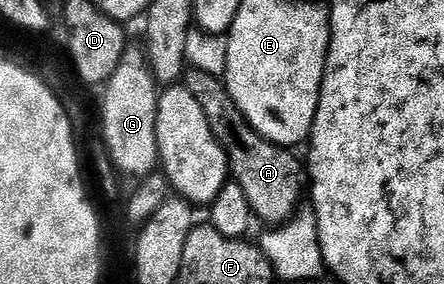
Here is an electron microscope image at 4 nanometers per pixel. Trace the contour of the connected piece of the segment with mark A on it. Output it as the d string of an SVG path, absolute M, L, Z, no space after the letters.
M190 69L185 74L184 87L196 95L196 103L200 103L208 119L208 127L212 127L212 135L216 135L224 147L226 158L230 160L233 184L244 187L244 196L248 198L255 218L263 221L266 227L285 225L298 212L308 189L308 173L303 158L301 161L293 157L289 148L274 145L268 138L260 136L248 119L244 119L240 107L236 107L223 78Z

